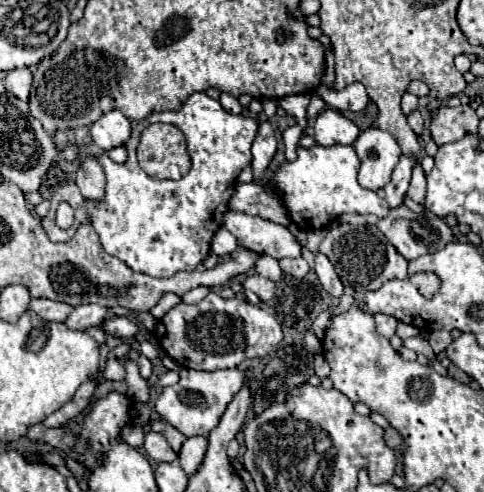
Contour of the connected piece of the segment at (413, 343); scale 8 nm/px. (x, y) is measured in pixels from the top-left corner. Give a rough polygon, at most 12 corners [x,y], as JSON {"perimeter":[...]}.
{"perimeter":[[423,334],[407,338],[403,346],[425,354],[435,360],[431,346],[423,340]]}

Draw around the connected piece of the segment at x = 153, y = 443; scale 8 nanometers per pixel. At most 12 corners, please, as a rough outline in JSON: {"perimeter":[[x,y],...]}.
{"perimeter":[[157,432],[145,436],[143,448],[157,462],[173,462],[175,452]]}

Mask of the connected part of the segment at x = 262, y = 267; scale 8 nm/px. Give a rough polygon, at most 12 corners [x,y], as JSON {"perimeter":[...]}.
{"perimeter":[[259,256],[253,270],[273,282],[281,278],[279,260]]}

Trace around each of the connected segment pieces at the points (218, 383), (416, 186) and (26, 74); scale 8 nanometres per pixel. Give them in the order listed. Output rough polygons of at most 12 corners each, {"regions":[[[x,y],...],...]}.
{"regions":[[[181,368],[155,410],[185,436],[207,436],[247,372]],[[421,166],[413,170],[407,196],[425,202],[425,174]],[[9,70],[3,84],[19,100],[29,100],[31,70]]]}

